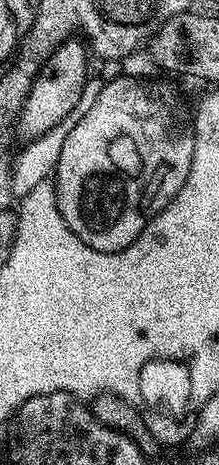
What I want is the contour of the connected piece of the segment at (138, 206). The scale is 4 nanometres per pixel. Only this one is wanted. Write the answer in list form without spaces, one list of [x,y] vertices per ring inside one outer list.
[[[138,78],[112,79],[84,110],[77,115],[78,123],[70,126],[64,148],[60,148],[60,160],[52,175],[54,192],[58,195],[58,211],[68,228],[93,250],[114,254],[133,244],[147,222],[169,204],[188,180],[194,155],[192,114],[178,99],[172,83],[158,82],[153,86]]]

